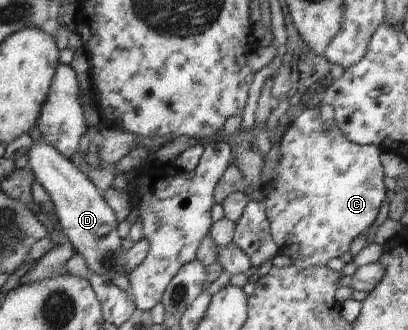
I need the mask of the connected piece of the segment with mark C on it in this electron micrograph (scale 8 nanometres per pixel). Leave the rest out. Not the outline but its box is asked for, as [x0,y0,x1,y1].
[258,108,386,269]

